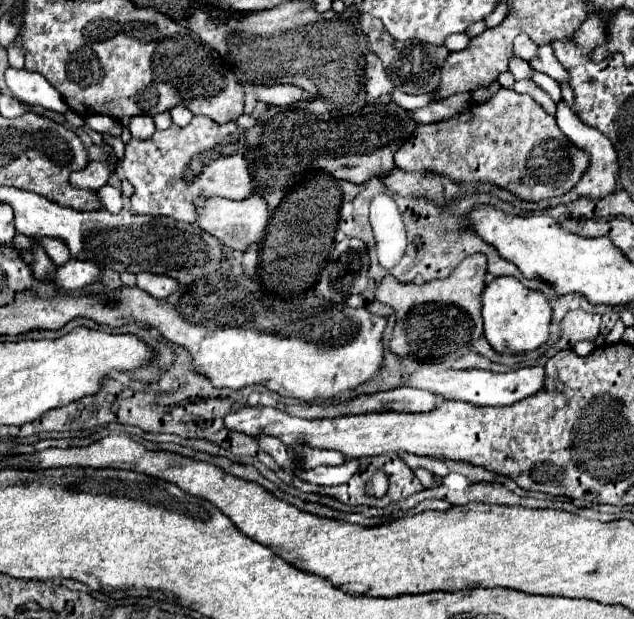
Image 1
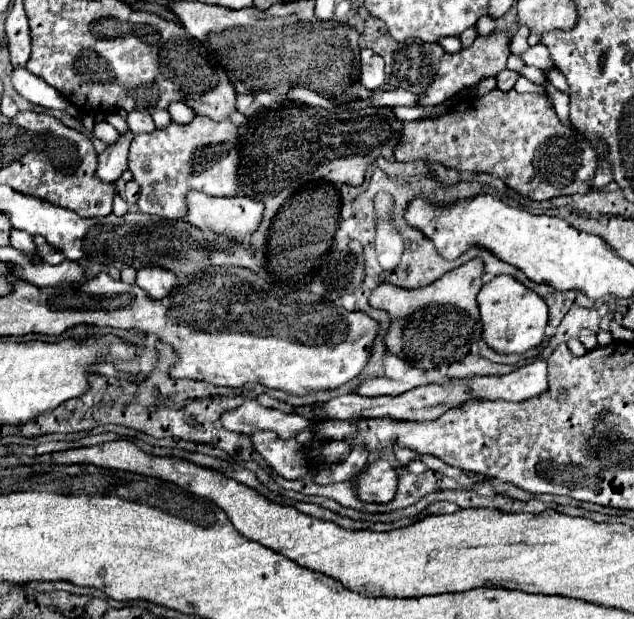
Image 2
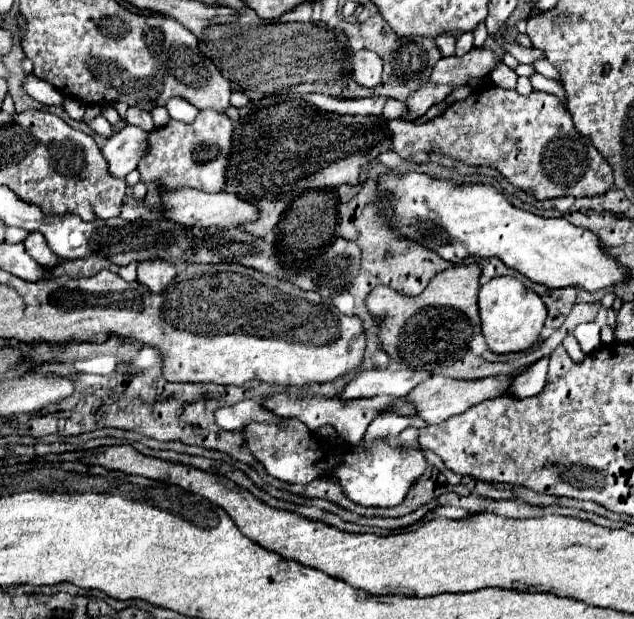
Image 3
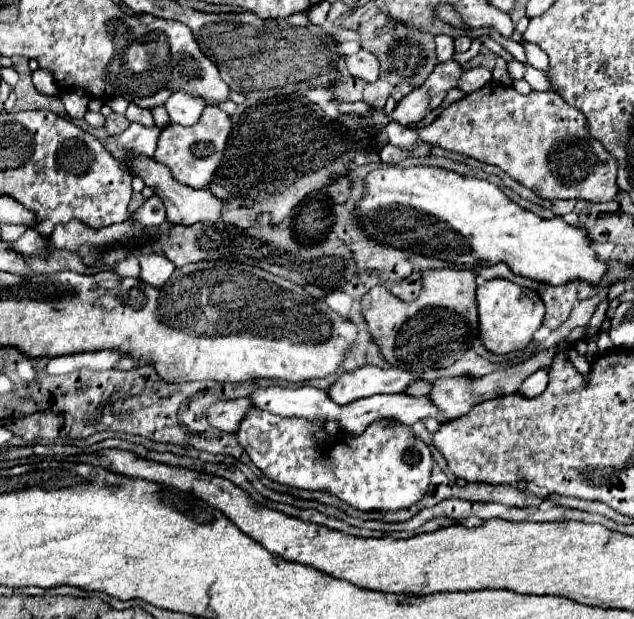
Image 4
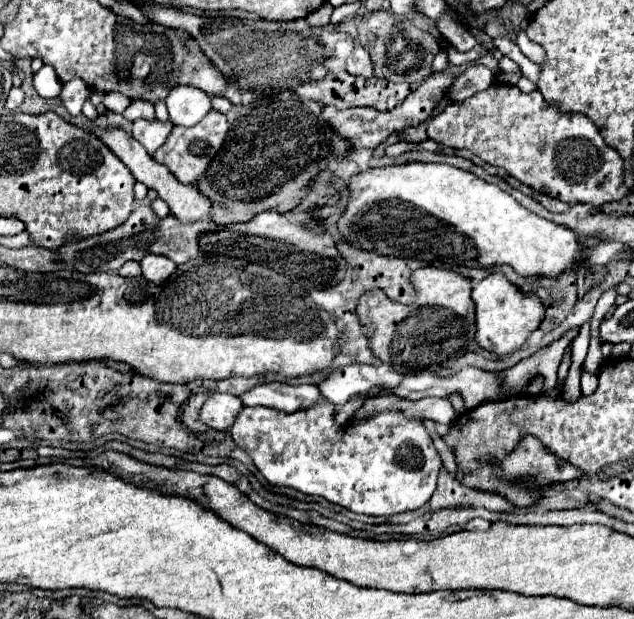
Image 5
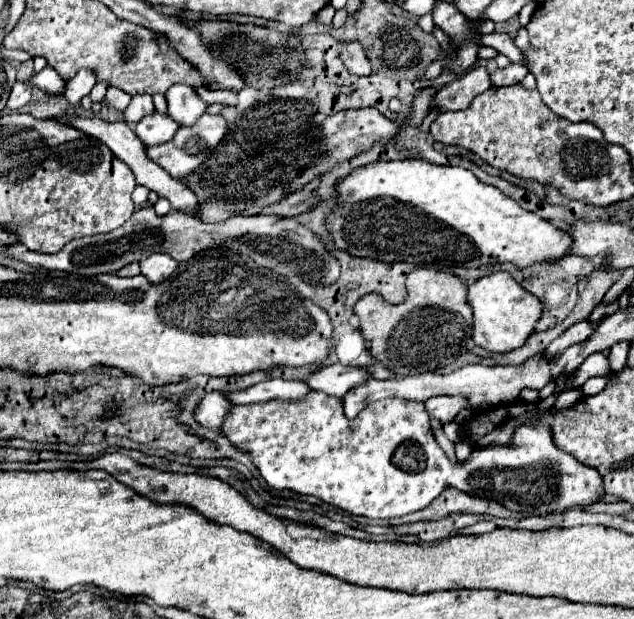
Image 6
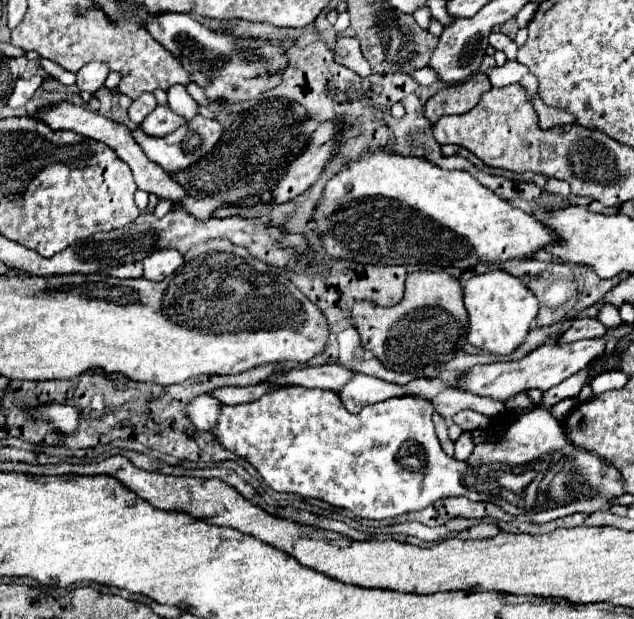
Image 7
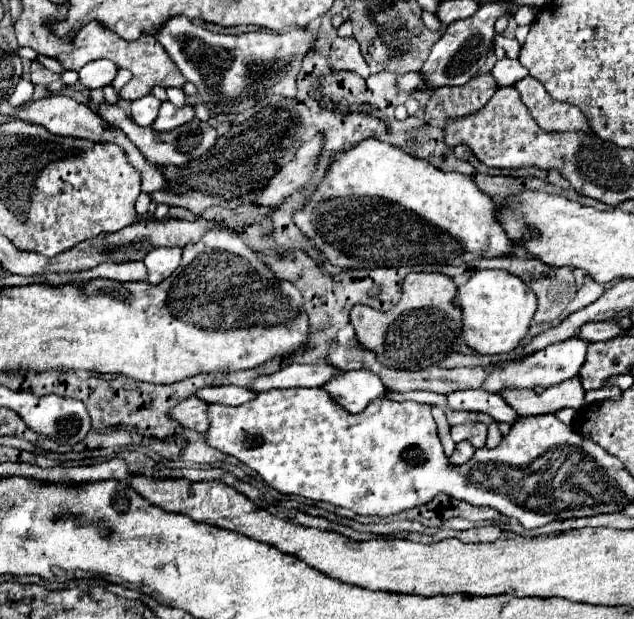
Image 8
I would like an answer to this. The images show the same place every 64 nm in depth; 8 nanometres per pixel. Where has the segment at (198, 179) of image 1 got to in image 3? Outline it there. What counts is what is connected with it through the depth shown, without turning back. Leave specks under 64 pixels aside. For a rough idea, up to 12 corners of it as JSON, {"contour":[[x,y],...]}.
{"contour":[[200,110],[150,134],[137,171],[159,185],[222,192],[232,120]]}

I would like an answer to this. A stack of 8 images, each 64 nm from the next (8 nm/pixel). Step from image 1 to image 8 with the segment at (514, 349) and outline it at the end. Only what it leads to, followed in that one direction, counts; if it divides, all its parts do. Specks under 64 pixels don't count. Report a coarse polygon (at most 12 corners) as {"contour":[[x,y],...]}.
{"contour":[[504,270],[458,286],[462,338],[478,354],[512,352],[536,312]]}

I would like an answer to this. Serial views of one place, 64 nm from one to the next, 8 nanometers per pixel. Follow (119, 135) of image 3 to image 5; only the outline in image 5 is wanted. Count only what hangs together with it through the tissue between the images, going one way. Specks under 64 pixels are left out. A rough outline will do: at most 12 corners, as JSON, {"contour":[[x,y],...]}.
{"contour":[[136,120],[132,136],[152,154],[174,124]]}

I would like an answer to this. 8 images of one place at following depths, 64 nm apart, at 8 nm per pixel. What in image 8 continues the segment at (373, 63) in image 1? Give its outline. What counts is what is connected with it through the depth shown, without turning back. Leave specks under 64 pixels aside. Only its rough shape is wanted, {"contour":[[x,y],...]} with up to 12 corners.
{"contour":[[336,38],[330,70],[350,70],[362,78],[370,68],[354,38]]}

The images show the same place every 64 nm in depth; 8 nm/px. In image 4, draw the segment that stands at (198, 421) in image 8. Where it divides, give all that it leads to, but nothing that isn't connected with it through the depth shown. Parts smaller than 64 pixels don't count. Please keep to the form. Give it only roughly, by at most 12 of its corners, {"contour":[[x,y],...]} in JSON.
{"contour":[[224,398],[208,408],[214,428],[236,432],[248,408],[248,398]]}

